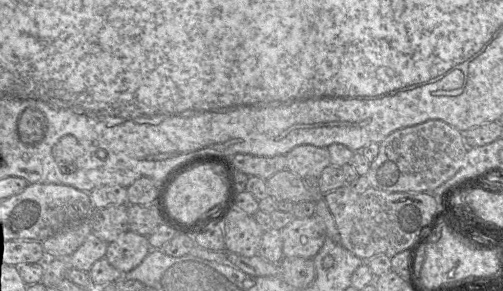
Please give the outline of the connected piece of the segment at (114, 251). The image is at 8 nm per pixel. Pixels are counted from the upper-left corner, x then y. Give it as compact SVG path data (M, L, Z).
M128 229L108 243L105 258L114 268L127 273L136 268L151 250L148 236Z

